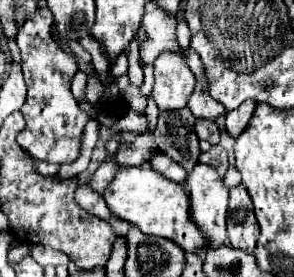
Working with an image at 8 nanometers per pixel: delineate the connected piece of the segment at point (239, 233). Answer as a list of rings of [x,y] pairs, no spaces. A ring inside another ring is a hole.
[[[245,185],[231,187],[229,211],[227,211],[227,235],[229,243],[235,249],[243,249],[253,253],[259,237],[259,225],[253,211],[253,201],[245,189]]]

